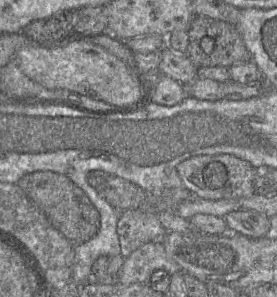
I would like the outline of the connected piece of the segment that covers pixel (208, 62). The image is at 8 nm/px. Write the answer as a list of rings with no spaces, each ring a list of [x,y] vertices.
[[[195,16],[187,30],[187,56],[197,68],[231,67],[251,61],[250,53],[235,25]]]

